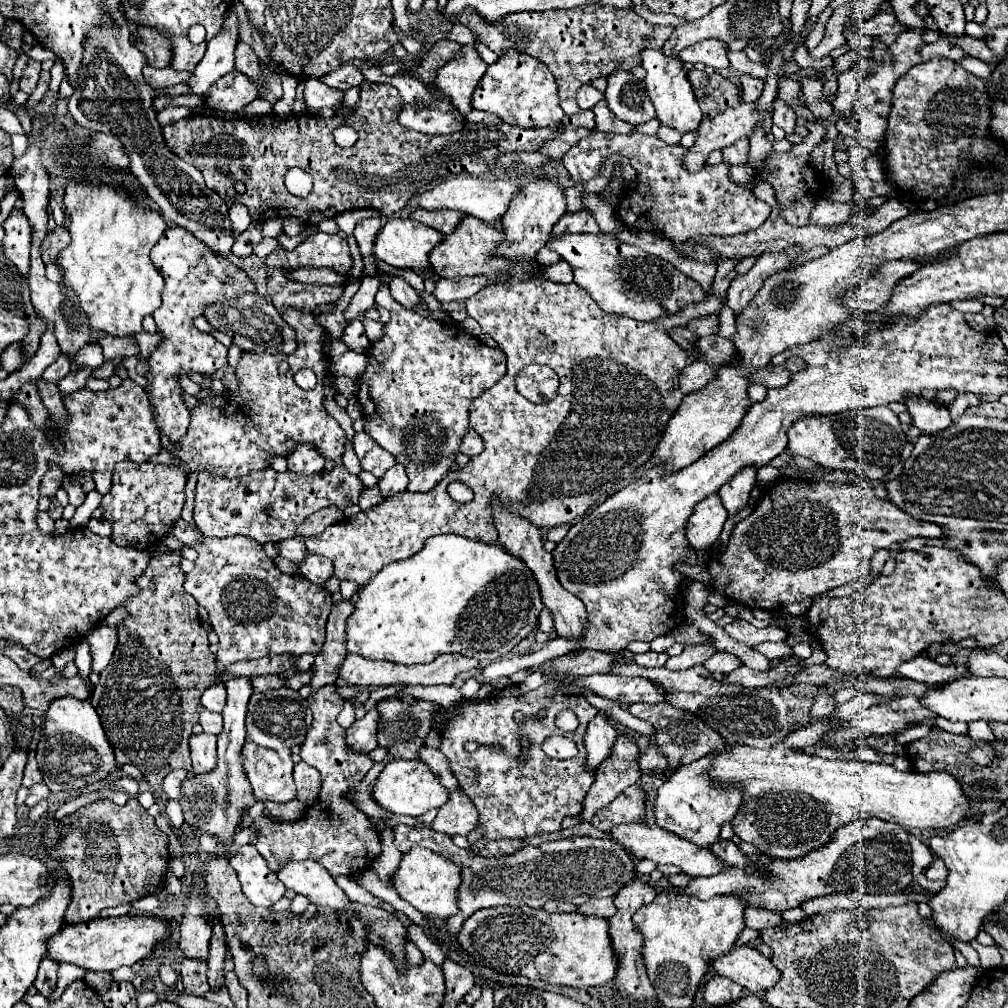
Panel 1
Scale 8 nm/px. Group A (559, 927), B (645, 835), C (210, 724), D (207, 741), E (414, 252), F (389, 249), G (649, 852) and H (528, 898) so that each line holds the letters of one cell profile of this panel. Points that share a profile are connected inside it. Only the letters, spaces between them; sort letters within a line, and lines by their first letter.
A
B G
C
D
E F
H

